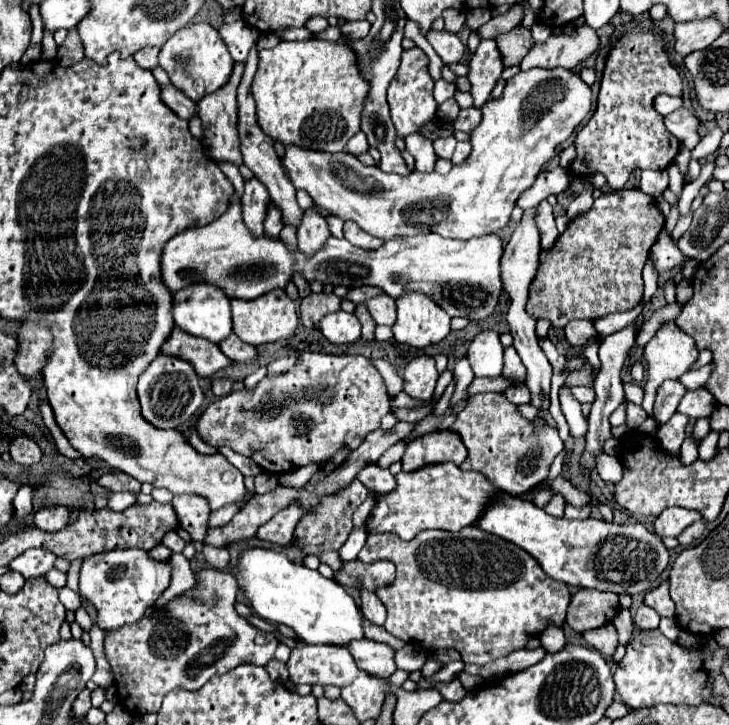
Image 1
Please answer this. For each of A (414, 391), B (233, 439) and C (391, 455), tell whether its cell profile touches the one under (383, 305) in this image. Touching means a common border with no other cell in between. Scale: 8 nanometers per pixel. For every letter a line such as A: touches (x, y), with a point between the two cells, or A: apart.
A: apart
B: apart
C: apart

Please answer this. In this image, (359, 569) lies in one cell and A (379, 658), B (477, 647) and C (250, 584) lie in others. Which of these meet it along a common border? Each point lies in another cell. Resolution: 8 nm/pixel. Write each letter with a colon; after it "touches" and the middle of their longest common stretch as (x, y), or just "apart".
A: apart
B: touches (376, 561)
C: touches (337, 582)

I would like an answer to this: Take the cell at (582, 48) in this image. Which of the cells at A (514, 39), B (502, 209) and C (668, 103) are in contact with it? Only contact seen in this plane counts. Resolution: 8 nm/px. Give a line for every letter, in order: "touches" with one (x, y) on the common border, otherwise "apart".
A: touches (526, 53)
B: touches (550, 69)
C: apart

